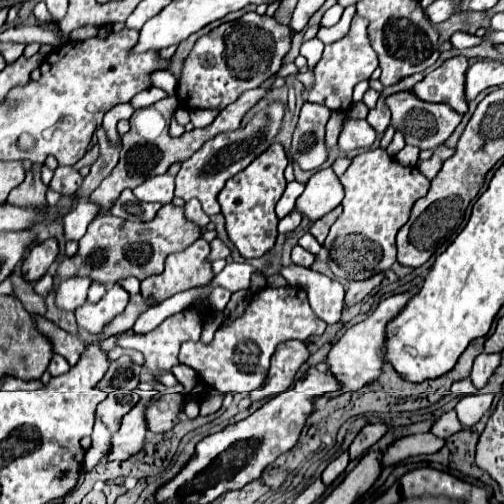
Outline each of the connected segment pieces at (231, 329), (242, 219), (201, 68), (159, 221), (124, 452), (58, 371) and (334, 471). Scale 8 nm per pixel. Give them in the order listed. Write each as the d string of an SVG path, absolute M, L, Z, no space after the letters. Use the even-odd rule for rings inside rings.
M266 287L254 293L242 317L238 317L228 327L216 331L210 345L204 345L202 341L182 343L180 363L186 363L196 369L208 389L218 389L222 393L248 393L264 383L270 367L270 357L280 343L290 339L306 341L310 335L322 335L324 329L326 323L312 313L304 289Z
M272 143L272 147L268 147L268 151L258 155L244 171L228 179L224 189L218 193L218 203L226 219L228 237L244 259L262 257L276 243L278 215L274 207L286 189L286 179L284 179L286 167L288 167L286 149L280 143Z
M244 13L236 21L228 21L202 35L190 55L184 59L182 75L176 87L176 99L188 111L194 109L224 109L234 103L244 91L266 83L282 65L290 49L290 29L276 23L274 17Z
M172 203L162 205L158 215L148 223L124 221L110 213L104 213L88 225L86 235L80 239L80 253L60 261L56 277L88 277L106 287L126 277L138 277L142 281L150 275L162 273L166 257L184 251L198 237L198 227L184 217L182 207L174 207Z
M136 389L136 393L140 395L140 401L136 403L136 407L132 407L130 413L124 415L122 427L118 429L118 433L112 435L110 459L114 459L114 461L124 461L124 459L136 455L144 447L144 439L146 439L146 431L148 431L146 423L144 423L144 407L148 407L148 403L158 395L158 391Z
M54 355L52 361L50 361L50 365L48 365L48 371L52 373L52 377L62 375L62 373L66 373L68 369L70 369L70 365L68 365L60 355Z
M342 453L340 457L336 457L336 459L324 469L324 473L322 473L324 485L330 485L338 475L342 475L344 469L346 469L346 465L348 465L348 453Z

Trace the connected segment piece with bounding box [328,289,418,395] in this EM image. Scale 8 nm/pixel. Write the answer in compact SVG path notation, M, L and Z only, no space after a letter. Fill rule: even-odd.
M408 289L404 293L398 293L398 295L392 295L392 297L384 299L368 319L350 327L340 337L340 341L332 347L332 351L328 353L328 365L330 365L330 371L342 383L342 391L338 391L334 395L340 395L344 391L356 391L356 389L376 381L382 375L384 347L386 347L386 325L390 323L390 319L394 319L404 309L404 305L410 301L412 295L416 295L416 291L418 289Z

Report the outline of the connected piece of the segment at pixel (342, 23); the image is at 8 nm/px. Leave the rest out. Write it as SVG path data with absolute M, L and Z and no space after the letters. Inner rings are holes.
M351 5L344 9L340 21L330 27L321 27L316 35L324 44L328 45L343 38L350 29L350 24L356 12L356 6Z

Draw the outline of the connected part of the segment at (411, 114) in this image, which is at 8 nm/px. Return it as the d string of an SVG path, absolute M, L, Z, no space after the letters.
M398 91L394 95L386 97L386 105L390 109L400 109L402 111L402 119L400 119L400 129L402 135L406 139L408 145L414 145L418 149L434 149L438 145L442 145L452 131L458 127L458 123L462 121L462 117L448 105L444 103L424 103L422 99L416 99L414 91Z

